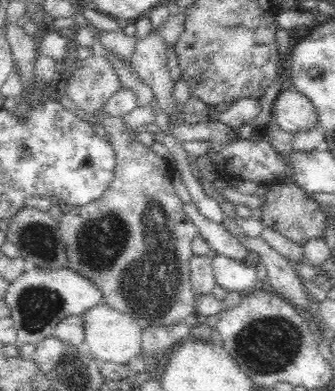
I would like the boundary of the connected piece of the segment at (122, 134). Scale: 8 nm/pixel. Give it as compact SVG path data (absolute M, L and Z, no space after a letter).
M108 115L98 123L104 126L107 140L114 148L114 179L100 199L83 207L71 208L57 220L66 247L67 268L93 281L104 294L106 305L130 315L142 330L185 324L187 318L197 312L198 299L192 291L189 269L194 257L192 243L199 232L185 213L185 203L172 187L172 165L152 152L150 146L142 144L134 136L140 130L128 128L122 116Z

